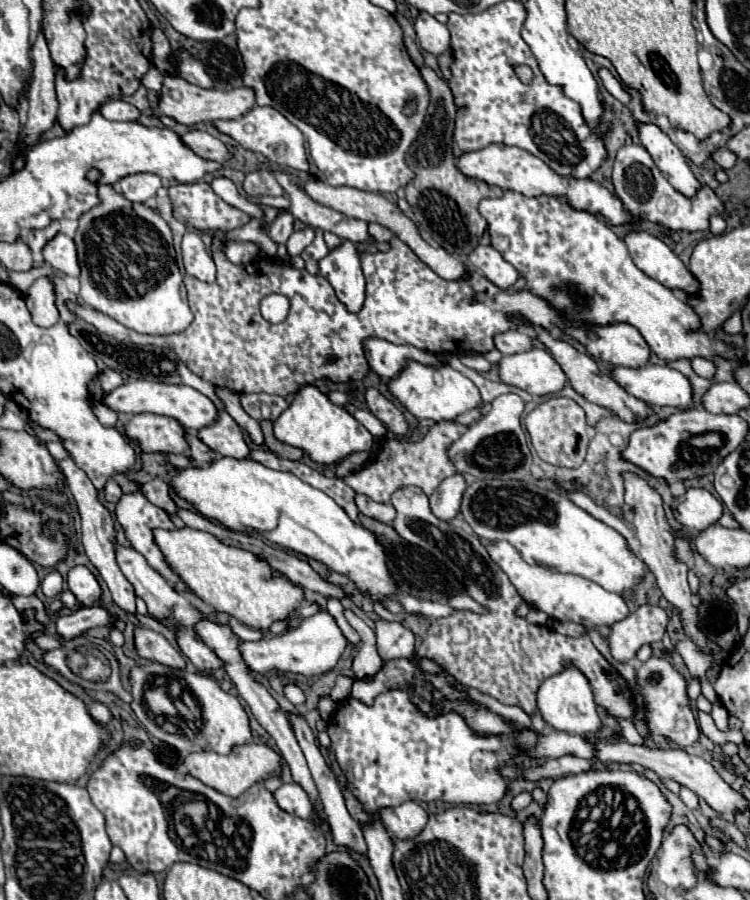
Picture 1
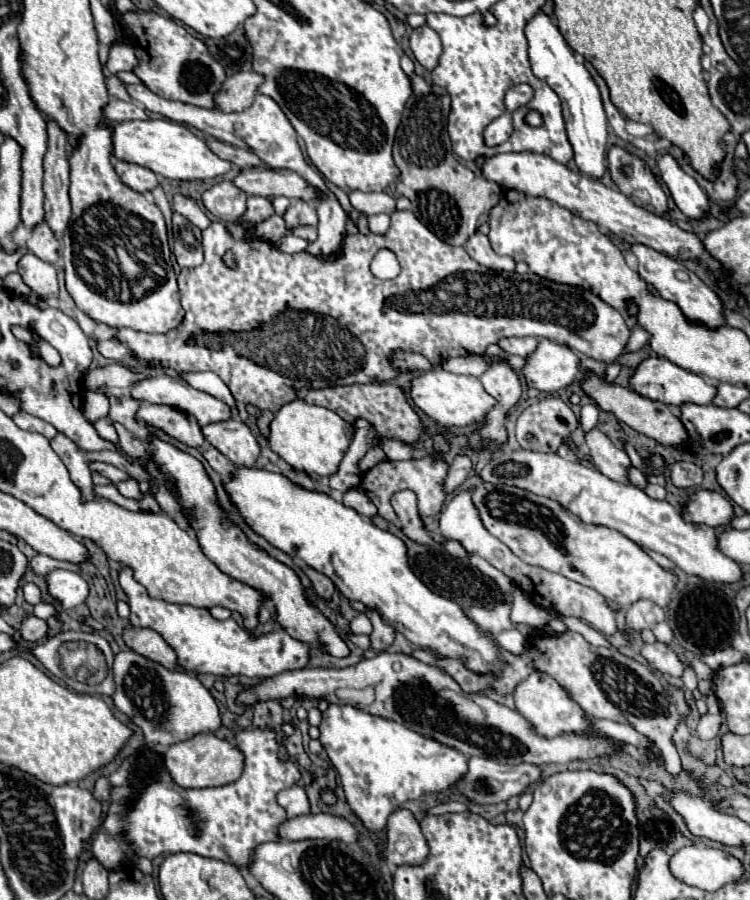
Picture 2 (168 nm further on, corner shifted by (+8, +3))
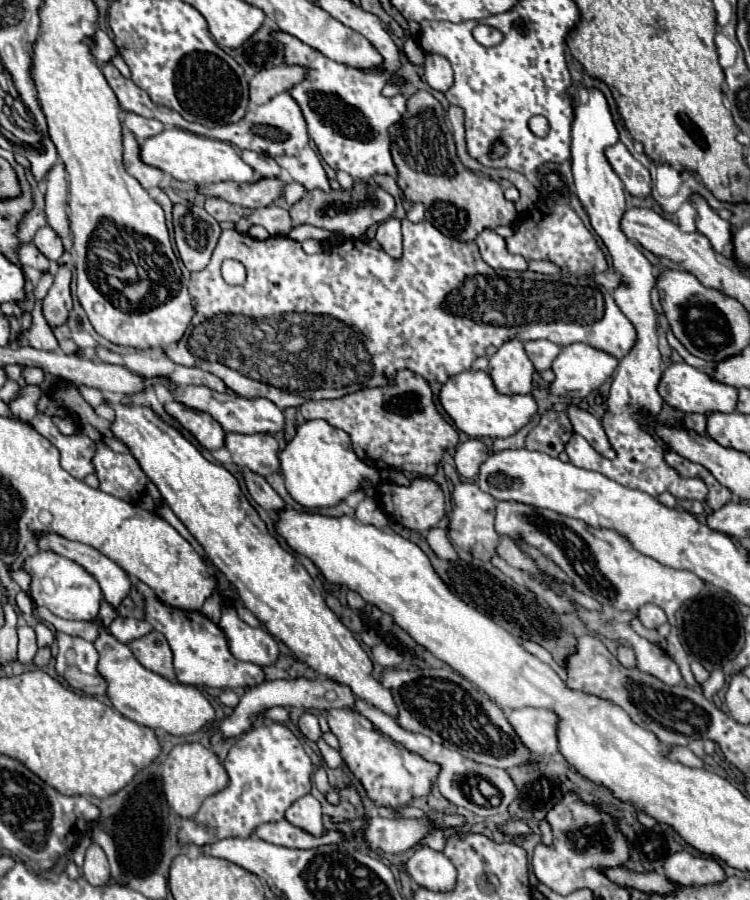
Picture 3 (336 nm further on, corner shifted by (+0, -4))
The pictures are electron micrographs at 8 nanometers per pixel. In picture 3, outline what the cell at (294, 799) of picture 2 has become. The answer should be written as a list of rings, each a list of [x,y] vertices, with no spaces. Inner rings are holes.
[[[304,795],[302,799],[294,801],[288,811],[286,811],[286,819],[296,825],[306,829],[312,835],[320,835],[324,831],[322,825],[322,809],[320,809],[320,801],[314,799],[312,795]]]

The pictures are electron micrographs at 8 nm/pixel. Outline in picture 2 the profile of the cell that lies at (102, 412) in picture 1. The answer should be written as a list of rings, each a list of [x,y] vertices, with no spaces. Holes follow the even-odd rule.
[[[108,418],[96,420],[96,422],[94,422],[94,428],[96,428],[96,432],[98,432],[100,438],[104,438],[104,440],[108,440],[108,442],[114,444],[116,452],[118,452],[122,458],[126,458],[128,462],[132,462],[132,458],[130,458],[130,456],[120,448],[120,444],[118,444],[118,434],[116,434],[116,430],[114,430],[114,426],[112,426],[112,422],[110,422]]]

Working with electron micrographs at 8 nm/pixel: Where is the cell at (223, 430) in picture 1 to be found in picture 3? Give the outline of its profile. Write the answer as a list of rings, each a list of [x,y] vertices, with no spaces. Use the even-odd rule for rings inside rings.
[[[226,433],[224,447],[230,451],[232,461],[240,469],[250,469],[262,477],[268,477],[278,471],[278,443],[272,435],[254,433]]]

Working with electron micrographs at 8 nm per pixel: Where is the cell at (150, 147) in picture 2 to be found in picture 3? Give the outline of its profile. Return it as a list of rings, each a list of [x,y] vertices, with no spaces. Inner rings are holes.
[[[166,129],[150,139],[140,143],[140,159],[146,165],[158,167],[160,171],[172,175],[184,183],[212,185],[218,181],[236,181],[236,183],[254,183],[258,177],[252,167],[248,167],[240,155],[224,141],[202,137],[184,129]]]

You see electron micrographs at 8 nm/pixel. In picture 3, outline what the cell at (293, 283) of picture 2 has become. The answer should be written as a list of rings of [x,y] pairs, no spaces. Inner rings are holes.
[[[408,219],[401,220],[401,229],[403,236],[403,255],[400,261],[394,261],[392,257],[388,257],[384,251],[370,247],[368,243],[360,241],[360,239],[346,239],[338,245],[326,247],[324,251],[316,253],[316,255],[308,255],[302,251],[298,241],[292,241],[288,237],[270,237],[266,241],[256,241],[250,235],[238,233],[234,229],[226,229],[222,231],[218,245],[212,253],[212,259],[208,263],[208,267],[204,271],[192,273],[190,275],[190,297],[192,297],[192,307],[194,307],[194,319],[190,329],[186,331],[186,335],[174,345],[174,347],[164,347],[164,353],[170,361],[178,363],[178,365],[186,365],[186,367],[198,367],[202,371],[208,371],[216,377],[220,377],[228,389],[232,389],[236,395],[244,397],[244,399],[256,399],[256,397],[264,397],[270,399],[278,409],[286,409],[286,407],[294,407],[298,409],[304,401],[310,399],[338,399],[344,395],[350,395],[354,391],[360,389],[368,389],[368,387],[384,387],[394,383],[396,373],[400,369],[410,369],[416,375],[422,375],[426,381],[438,381],[438,383],[446,383],[448,377],[458,375],[466,369],[472,367],[472,363],[478,357],[486,355],[486,349],[490,345],[500,347],[502,343],[508,343],[510,339],[522,339],[522,341],[534,341],[534,339],[546,339],[552,341],[560,347],[570,345],[570,343],[586,343],[594,349],[600,349],[616,359],[622,359],[632,345],[636,343],[636,329],[634,325],[628,321],[628,317],[620,311],[620,307],[616,307],[616,301],[612,299],[612,295],[602,287],[600,293],[600,285],[592,279],[576,279],[570,275],[544,275],[544,273],[532,273],[532,271],[506,271],[506,269],[492,269],[490,265],[486,265],[478,253],[476,243],[462,243],[456,239],[450,239],[446,235],[442,235],[436,227],[432,227],[428,221],[420,221],[420,223],[412,223]],[[224,259],[236,259],[240,261],[246,271],[248,271],[248,279],[244,285],[228,285],[222,275],[220,275],[220,265]],[[258,321],[262,323],[262,331],[260,331],[260,341],[242,341],[242,335],[254,335],[258,333]]]

